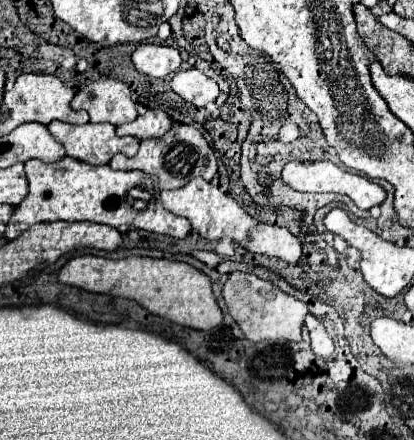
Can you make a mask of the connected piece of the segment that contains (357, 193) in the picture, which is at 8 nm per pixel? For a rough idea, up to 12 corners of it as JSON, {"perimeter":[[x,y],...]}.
{"perimeter":[[329,160],[289,162],[297,192],[345,194],[361,210],[387,196],[379,184]]}

